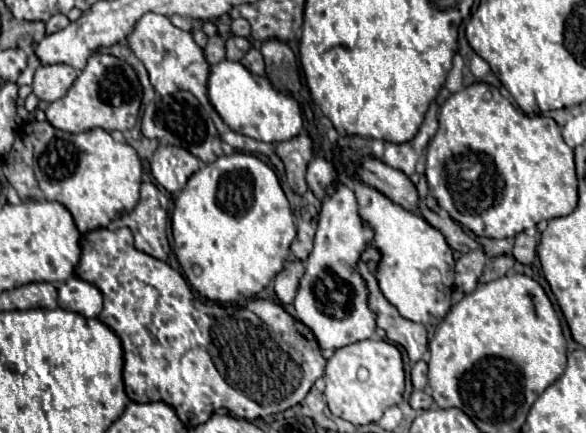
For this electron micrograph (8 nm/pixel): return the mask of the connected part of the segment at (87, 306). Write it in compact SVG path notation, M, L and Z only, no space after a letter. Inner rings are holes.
M71 277L67 283L57 285L57 289L59 289L59 307L79 313L83 317L99 317L103 297L95 285L79 277Z

